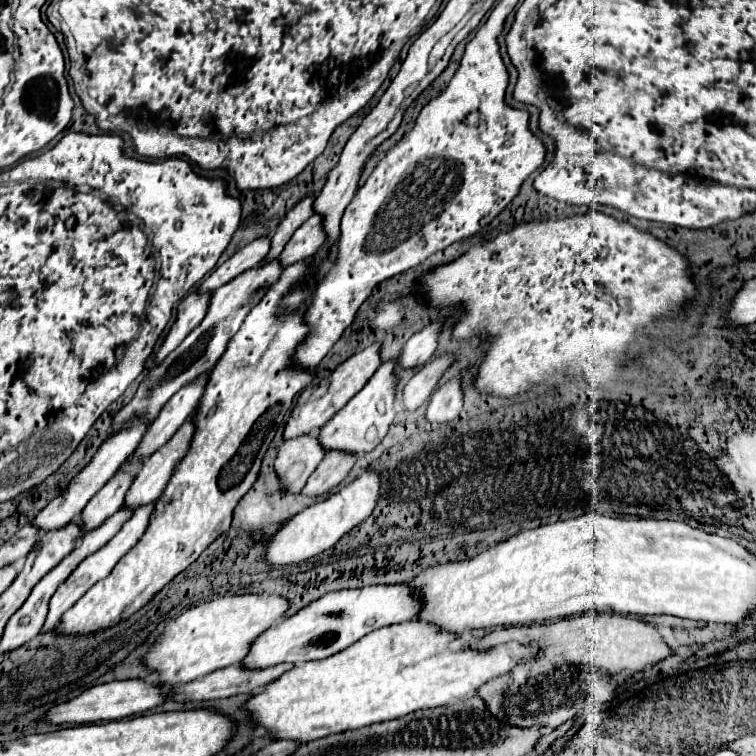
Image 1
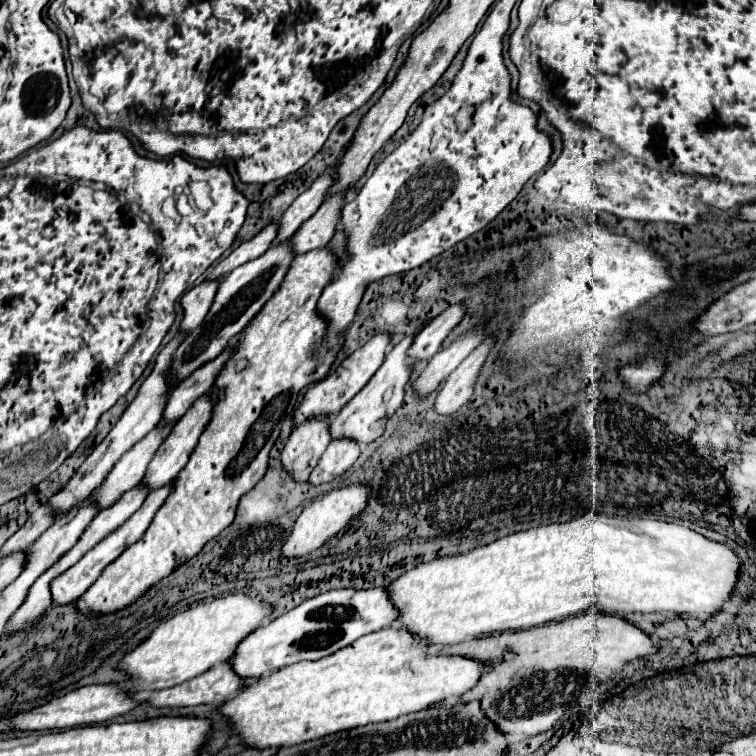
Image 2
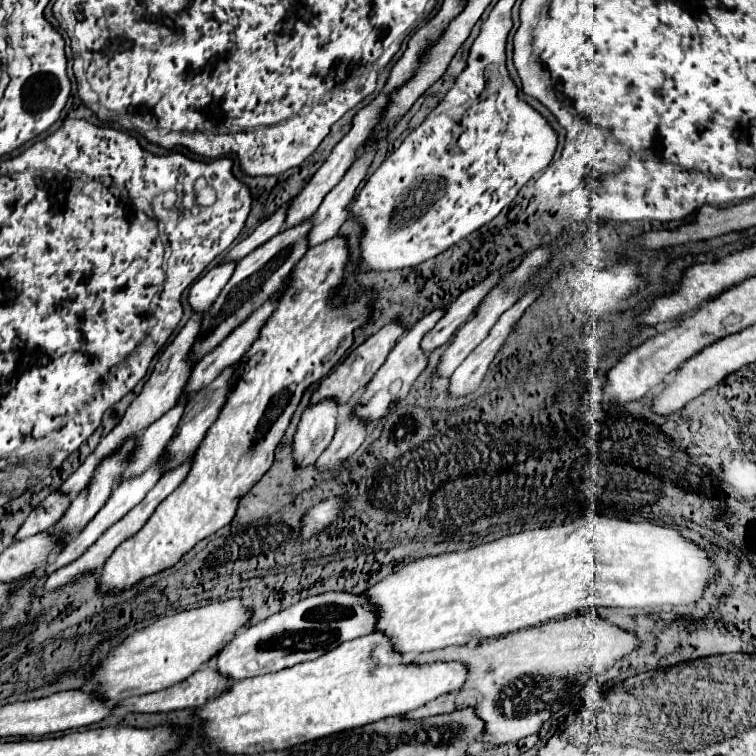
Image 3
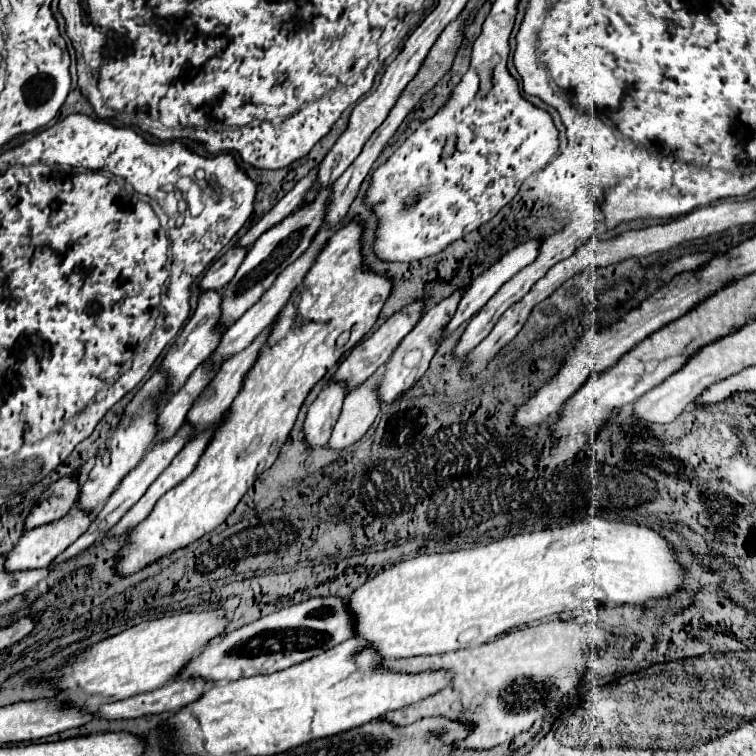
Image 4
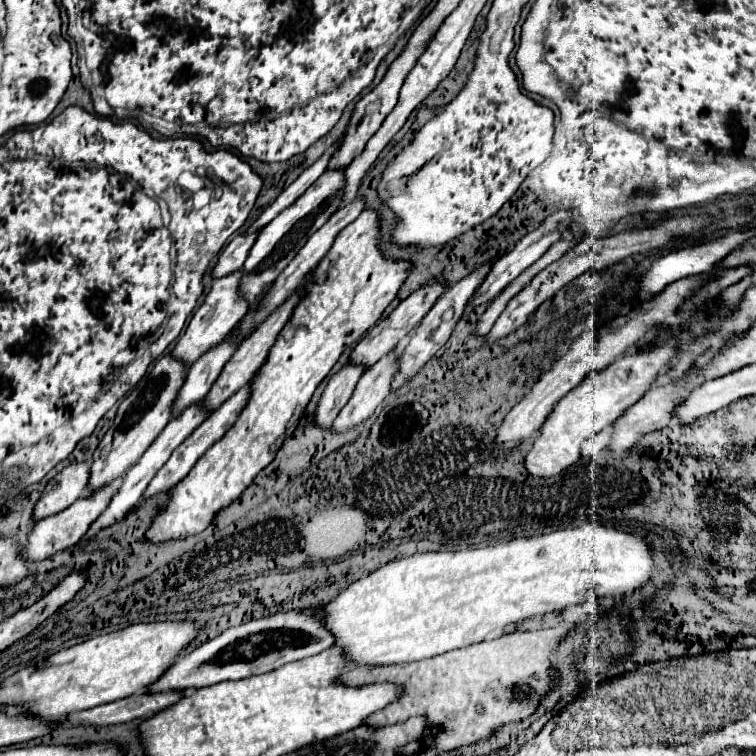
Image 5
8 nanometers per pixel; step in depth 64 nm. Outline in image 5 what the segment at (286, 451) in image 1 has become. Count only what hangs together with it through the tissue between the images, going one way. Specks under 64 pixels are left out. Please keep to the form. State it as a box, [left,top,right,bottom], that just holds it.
[316,362,364,428]

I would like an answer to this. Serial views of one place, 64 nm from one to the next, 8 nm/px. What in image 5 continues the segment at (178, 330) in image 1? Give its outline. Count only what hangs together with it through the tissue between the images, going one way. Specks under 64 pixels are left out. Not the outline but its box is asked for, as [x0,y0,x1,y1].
[212,232,258,278]

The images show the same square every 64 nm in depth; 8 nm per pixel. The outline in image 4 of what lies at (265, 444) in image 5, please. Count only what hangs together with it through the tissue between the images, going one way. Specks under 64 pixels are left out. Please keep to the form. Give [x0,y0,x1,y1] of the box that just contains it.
[118,222,394,574]

